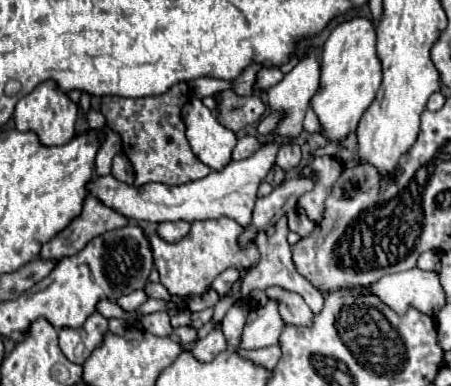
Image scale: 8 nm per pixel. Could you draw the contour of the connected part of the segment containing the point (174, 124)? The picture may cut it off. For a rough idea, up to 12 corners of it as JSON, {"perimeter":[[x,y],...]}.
{"perimeter":[[186,82],[162,96],[104,96],[134,186],[208,176],[184,136]]}

